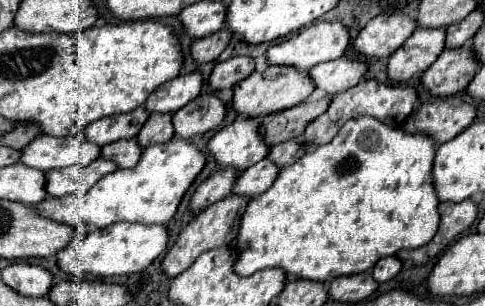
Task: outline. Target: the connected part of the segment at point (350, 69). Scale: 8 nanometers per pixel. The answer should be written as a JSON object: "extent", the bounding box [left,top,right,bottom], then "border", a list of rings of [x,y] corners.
{"extent":[310,58,366,94],"border":[[[338,58],[330,62],[322,62],[310,68],[310,80],[318,90],[326,94],[338,94],[352,86],[356,86],[366,72],[366,64],[356,58]]]}

